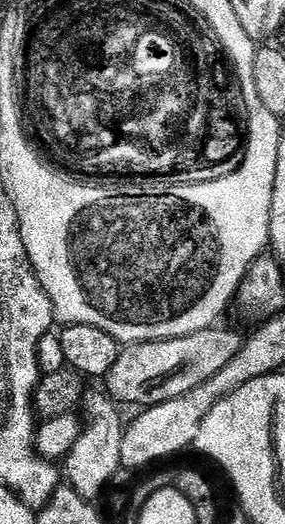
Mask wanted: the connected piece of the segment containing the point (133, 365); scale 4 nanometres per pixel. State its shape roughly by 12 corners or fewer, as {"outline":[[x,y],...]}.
{"outline":[[211,328],[127,345],[104,379],[145,408],[212,380],[244,338]]}

